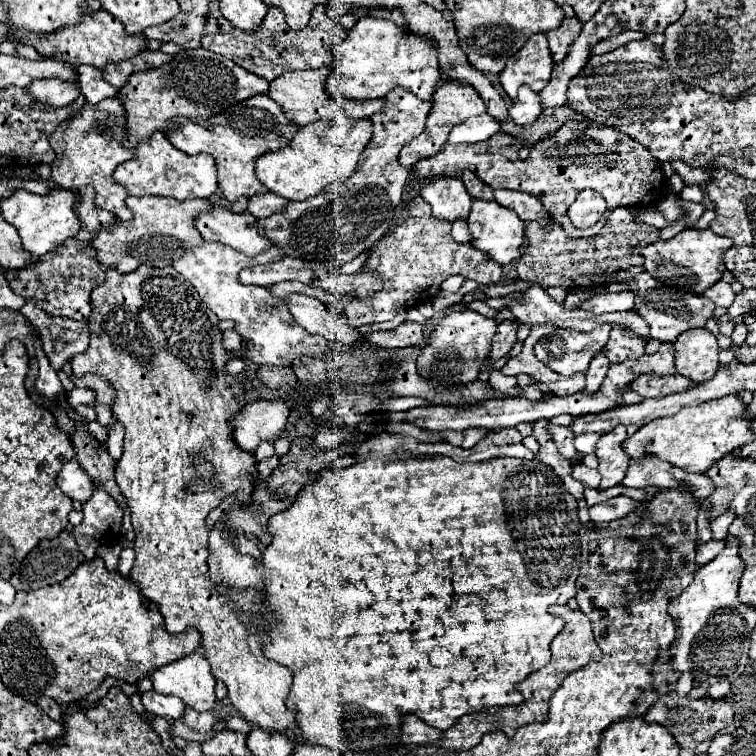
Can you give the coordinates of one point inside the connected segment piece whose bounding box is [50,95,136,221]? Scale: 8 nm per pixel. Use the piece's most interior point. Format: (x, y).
(89, 147)

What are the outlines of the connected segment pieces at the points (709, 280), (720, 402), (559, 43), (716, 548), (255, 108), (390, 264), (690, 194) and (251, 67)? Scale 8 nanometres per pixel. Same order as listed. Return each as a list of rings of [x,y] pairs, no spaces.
[[[686,229],[678,233],[672,239],[650,243],[642,249],[642,255],[646,257],[644,269],[664,285],[680,287],[690,293],[702,295],[710,285],[714,285],[720,277],[724,267],[724,255],[732,247],[732,239],[716,235],[712,229]]]
[[[726,395],[714,401],[706,401],[698,407],[684,407],[676,415],[660,417],[640,427],[624,441],[624,451],[630,457],[656,455],[688,473],[704,473],[712,461],[718,461],[722,455],[754,441],[754,433],[750,429],[752,419],[746,415],[748,407],[742,403],[740,395]]]
[[[564,5],[562,9],[564,9],[564,13],[566,13],[562,25],[560,25],[558,29],[546,33],[554,63],[560,63],[560,61],[568,55],[570,45],[576,41],[576,37],[578,37],[580,31],[582,31],[582,23],[578,21],[578,17],[576,17],[576,13],[572,11],[572,7],[570,7],[570,5]]]
[[[724,541],[698,543],[698,547],[696,547],[696,563],[698,563],[698,567],[706,565],[708,561],[712,561],[722,549],[724,549]]]
[[[256,95],[250,97],[248,101],[242,101],[230,111],[230,115],[212,117],[212,123],[216,125],[216,129],[208,131],[200,125],[192,125],[192,121],[180,121],[180,129],[174,129],[172,133],[166,135],[172,141],[172,145],[176,145],[176,149],[188,155],[208,153],[216,159],[218,187],[222,189],[222,193],[230,203],[236,203],[240,197],[252,199],[256,195],[266,195],[268,189],[258,181],[254,173],[256,157],[262,157],[266,153],[290,145],[290,141],[294,139],[300,127],[288,121],[282,113],[282,107],[276,101],[272,101],[268,95]]]
[[[422,197],[410,199],[404,205],[404,211],[410,213],[410,217],[404,223],[396,225],[396,229],[386,233],[368,251],[368,259],[360,269],[360,271],[376,271],[376,275],[382,279],[382,291],[362,299],[350,297],[344,303],[348,325],[352,327],[360,327],[376,321],[388,321],[400,309],[410,309],[434,299],[436,293],[440,291],[442,281],[450,275],[460,273],[476,281],[480,287],[494,285],[502,277],[502,265],[492,261],[488,253],[482,253],[470,243],[454,241],[450,235],[450,221],[430,215],[432,211],[428,209],[428,203],[422,201]]]
[[[692,185],[692,187],[684,187],[680,195],[682,195],[682,199],[686,199],[686,201],[704,203],[704,189],[702,189],[702,187],[698,187],[698,185]]]
[[[318,5],[312,11],[312,17],[308,25],[302,31],[292,31],[286,25],[286,17],[280,7],[268,7],[268,13],[262,21],[262,25],[256,31],[242,31],[234,29],[228,35],[212,35],[204,37],[202,47],[210,49],[218,55],[224,55],[232,59],[236,65],[242,69],[264,77],[266,81],[274,81],[286,71],[296,71],[296,69],[320,69],[326,65],[332,65],[334,61],[334,49],[346,39],[346,29],[338,23],[332,21],[326,13],[324,5]]]

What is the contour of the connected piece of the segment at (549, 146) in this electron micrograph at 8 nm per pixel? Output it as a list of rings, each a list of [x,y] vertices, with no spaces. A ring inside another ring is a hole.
[[[566,121],[554,135],[538,141],[538,143],[526,143],[526,141],[520,141],[508,133],[496,133],[492,135],[488,141],[482,141],[482,143],[474,144],[460,144],[460,145],[442,145],[440,153],[436,153],[436,157],[430,157],[430,159],[424,159],[420,161],[420,165],[414,167],[416,171],[416,177],[418,179],[432,179],[432,177],[442,177],[442,175],[454,175],[462,169],[470,169],[474,171],[484,183],[488,183],[492,189],[512,189],[512,191],[526,191],[534,197],[540,197],[542,205],[548,209],[548,213],[552,215],[552,219],[562,225],[562,229],[566,231],[568,237],[592,237],[596,235],[606,219],[610,217],[610,213],[616,209],[616,207],[634,207],[634,209],[648,209],[648,207],[656,207],[660,203],[660,199],[664,197],[664,191],[668,189],[666,187],[666,177],[660,169],[660,161],[652,159],[650,151],[640,145],[638,141],[634,141],[632,137],[624,135],[620,129],[612,129],[608,125],[600,125],[596,121]],[[520,147],[528,147],[528,155],[524,157],[524,153],[520,153]],[[582,189],[594,189],[596,193],[600,193],[606,203],[608,203],[608,209],[606,213],[602,215],[602,219],[590,227],[588,231],[576,231],[569,218],[566,216],[566,209],[574,203],[576,195],[582,191]]]

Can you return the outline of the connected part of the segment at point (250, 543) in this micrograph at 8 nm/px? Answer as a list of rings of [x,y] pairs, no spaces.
[[[238,537],[236,539],[236,543],[238,543],[238,550],[240,553],[252,555],[255,559],[260,561],[261,559],[261,550],[258,547],[258,541],[256,541],[256,537]]]

